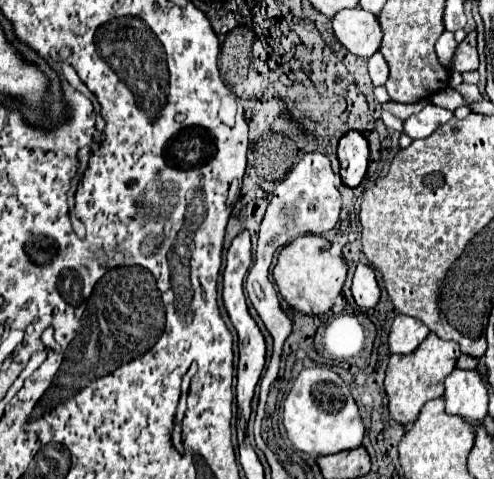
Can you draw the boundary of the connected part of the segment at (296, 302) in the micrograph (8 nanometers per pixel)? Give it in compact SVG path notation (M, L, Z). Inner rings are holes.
M301 236L287 244L273 268L273 278L279 288L279 294L285 298L285 302L303 312L303 314L325 314L331 310L335 298L343 290L343 282L347 276L347 264L341 256L331 254L331 244L321 236Z

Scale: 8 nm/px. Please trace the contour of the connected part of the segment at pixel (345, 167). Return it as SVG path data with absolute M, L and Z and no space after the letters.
M355 130L347 132L339 140L337 158L341 164L341 170L339 170L341 182L349 188L357 188L363 182L365 172L367 172L367 164L369 164L367 140Z

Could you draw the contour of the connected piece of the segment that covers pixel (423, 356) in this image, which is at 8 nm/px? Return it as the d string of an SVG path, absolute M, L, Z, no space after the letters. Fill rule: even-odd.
M433 332L419 344L419 348L407 356L393 354L387 364L385 372L385 394L387 394L387 408L389 416L399 424L413 424L419 416L419 410L425 402L443 396L443 380L455 370L455 362L461 356L457 344L441 340Z

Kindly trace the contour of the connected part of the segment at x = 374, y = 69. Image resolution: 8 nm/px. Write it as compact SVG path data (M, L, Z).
M375 52L375 54L369 58L367 68L369 68L369 76L371 76L373 86L383 86L385 80L387 80L389 68L387 68L387 62L385 62L385 58L381 56L381 52Z

